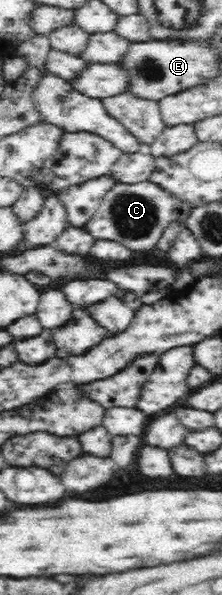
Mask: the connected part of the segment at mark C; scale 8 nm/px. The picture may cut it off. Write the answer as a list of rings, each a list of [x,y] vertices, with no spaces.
[[[152,180],[136,184],[117,182],[104,196],[98,212],[84,226],[96,240],[115,241],[132,250],[157,250],[166,228],[175,223],[184,225],[193,207]]]

